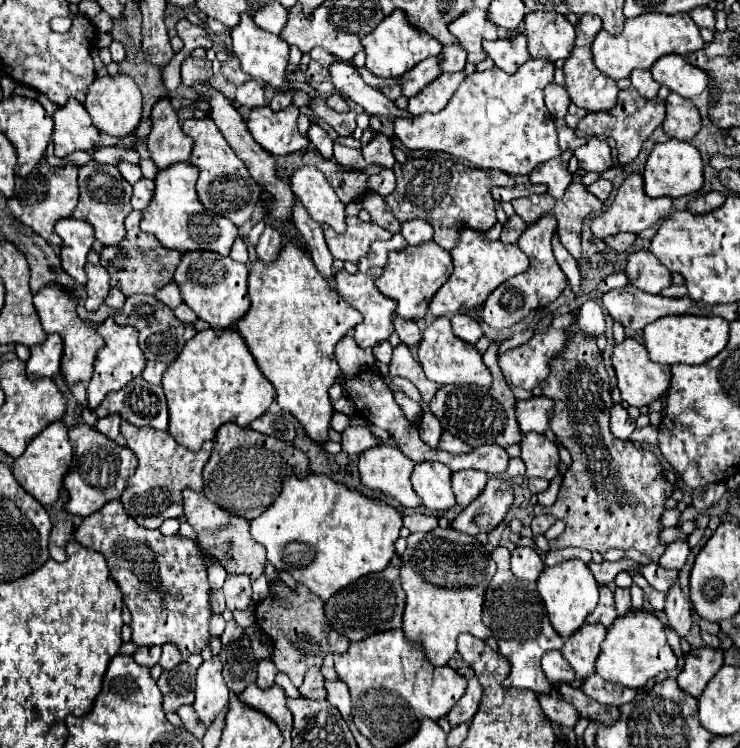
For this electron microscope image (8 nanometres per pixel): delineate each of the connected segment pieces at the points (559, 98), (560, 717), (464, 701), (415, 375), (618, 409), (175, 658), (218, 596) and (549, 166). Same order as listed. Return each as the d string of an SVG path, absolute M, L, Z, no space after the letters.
M552 82L550 88L546 88L546 92L544 92L544 100L546 100L546 108L550 110L550 114L554 118L564 118L566 116L568 104L570 104L570 96L562 86Z
M550 688L548 694L540 696L540 706L544 710L544 714L554 722L554 724L566 724L566 726L576 726L578 722L578 714L574 712L574 708L560 696L558 690Z
M462 666L462 668L458 668L458 672L468 676L468 688L462 694L462 698L454 704L454 708L448 712L448 720L452 726L458 726L462 722L470 722L474 718L474 714L478 712L480 698L482 698L482 686L476 680L474 670L470 666Z
M398 344L394 348L388 368L390 368L392 376L402 376L402 378L410 380L414 386L418 386L418 390L426 402L430 402L434 398L434 392L438 390L438 386L424 376L420 364L412 358L412 352L406 344Z
M614 404L610 408L610 430L614 432L614 436L620 440L628 440L630 434L634 432L634 428L636 428L636 424L630 418L630 414L626 412L626 408L622 408L620 404Z
M164 644L162 646L162 658L160 658L162 670L172 670L180 662L182 662L182 658L178 656L178 650L174 650L174 644Z
M221 590L211 591L209 602L214 614L222 614L226 609L225 599Z
M554 158L548 160L546 164L538 164L538 168L534 168L534 172L530 174L530 182L546 184L548 194L560 198L566 186L572 182L572 174L568 172L568 162L564 162L562 158Z

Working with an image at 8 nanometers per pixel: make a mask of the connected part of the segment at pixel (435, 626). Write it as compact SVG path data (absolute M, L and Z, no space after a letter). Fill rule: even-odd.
M434 528L426 534L410 534L408 546L402 554L400 578L402 588L406 592L406 610L404 610L404 634L408 640L416 640L424 646L424 652L432 660L434 666L444 666L456 652L456 638L462 632L470 632L480 640L490 636L490 630L482 622L482 606L484 606L484 592L496 572L496 562L492 560L490 548L480 544L474 536L456 532L454 528Z

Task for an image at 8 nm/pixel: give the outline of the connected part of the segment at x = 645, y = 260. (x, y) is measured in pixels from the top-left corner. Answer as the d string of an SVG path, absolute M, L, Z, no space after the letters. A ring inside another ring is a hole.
M648 250L632 252L628 256L628 264L626 264L624 272L632 286L636 286L638 290L650 292L650 294L660 294L660 290L664 290L672 284L670 272L666 268L662 268L662 264L656 260L656 256L650 254Z

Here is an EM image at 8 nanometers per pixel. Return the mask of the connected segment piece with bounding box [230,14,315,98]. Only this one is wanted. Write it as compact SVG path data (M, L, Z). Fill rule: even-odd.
M242 14L242 20L236 28L230 30L232 38L232 52L240 60L240 66L244 72L248 72L254 78L260 78L280 90L303 90L311 98L315 97L315 90L309 83L289 82L284 76L286 64L288 64L288 44L280 40L276 34L270 34L254 24L250 14Z

